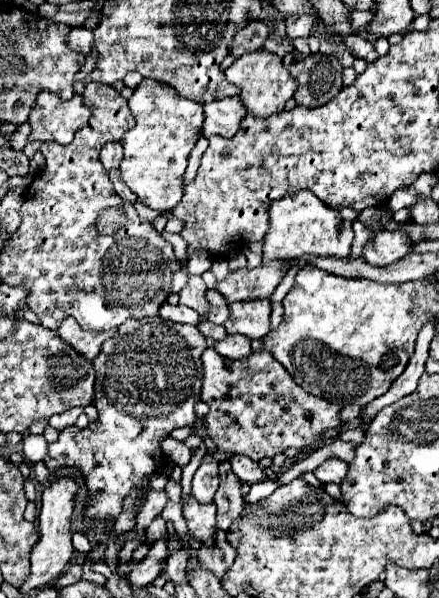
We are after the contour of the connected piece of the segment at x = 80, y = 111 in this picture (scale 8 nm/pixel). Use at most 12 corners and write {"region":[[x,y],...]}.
{"region":[[42,91],[28,141],[72,143],[90,119],[82,97]]}

